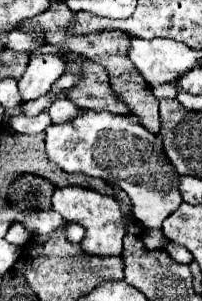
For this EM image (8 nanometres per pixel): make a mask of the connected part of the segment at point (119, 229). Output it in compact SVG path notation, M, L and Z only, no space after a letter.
M62 187L56 189L52 195L52 209L58 211L64 219L74 221L86 229L86 235L80 241L80 247L86 255L108 257L108 255L122 253L122 239L126 235L126 225L124 225L124 215L120 211L120 205L114 197L100 195L98 191L86 187Z

